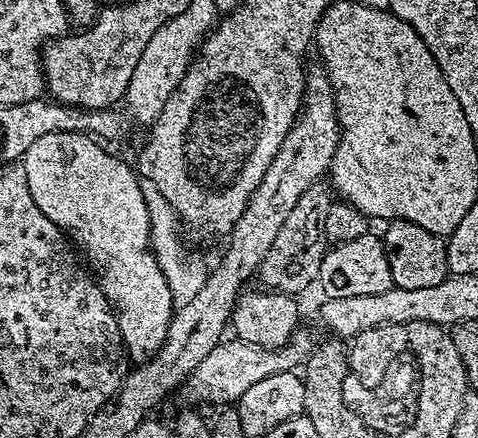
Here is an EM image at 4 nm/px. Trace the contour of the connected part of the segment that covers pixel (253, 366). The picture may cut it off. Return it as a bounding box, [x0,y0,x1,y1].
[180,328,316,408]

